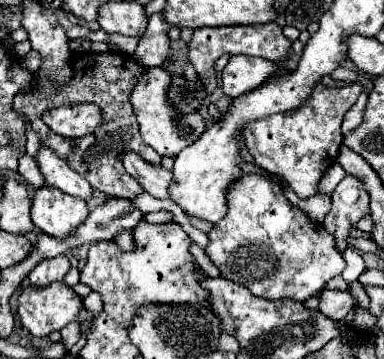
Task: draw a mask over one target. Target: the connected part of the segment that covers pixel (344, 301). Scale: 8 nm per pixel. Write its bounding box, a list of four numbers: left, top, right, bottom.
[318,291,358,309]

